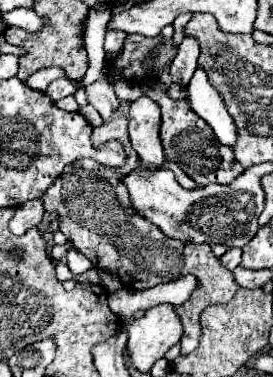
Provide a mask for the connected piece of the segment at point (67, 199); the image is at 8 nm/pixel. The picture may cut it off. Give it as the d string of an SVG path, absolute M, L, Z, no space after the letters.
M115 113L109 121L93 129L91 142L98 147L107 141L119 141L125 149L125 165L123 167L103 167L93 159L79 159L73 165L67 165L65 171L55 179L55 183L41 197L45 211L59 213L59 229L67 235L77 251L81 251L95 269L117 275L127 289L149 289L159 283L173 281L183 273L191 273L199 279L199 291L193 297L177 307L185 333L181 337L181 353L191 353L199 345L201 339L201 323L199 313L209 305L219 305L231 301L239 285L235 283L229 269L221 265L221 261L213 255L211 245L203 243L185 243L165 237L155 225L145 221L135 213L129 203L129 193L121 183L121 175L127 175L139 165L139 157L131 147L128 134L128 120L125 115Z

